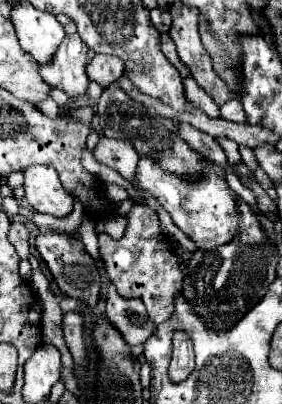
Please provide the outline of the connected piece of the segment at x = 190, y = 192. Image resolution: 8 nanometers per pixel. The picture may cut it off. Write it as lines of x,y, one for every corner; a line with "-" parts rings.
147,155
147,157
141,157
137,165
135,185
145,193
153,195
167,209
175,225
197,245
197,249
213,249
213,247
225,245
237,235
239,215
237,215
235,193
229,189
225,181
225,171
215,163
207,165
205,179
197,183
189,183
161,171
157,161
151,155

